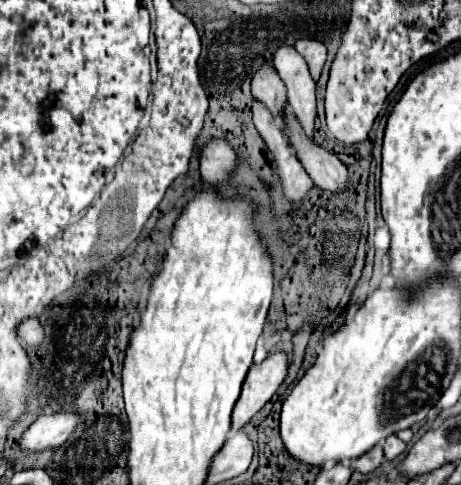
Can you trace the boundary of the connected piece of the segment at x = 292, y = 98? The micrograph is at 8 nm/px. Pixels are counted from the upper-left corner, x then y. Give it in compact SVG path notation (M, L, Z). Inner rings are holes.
M280 46L274 52L272 64L288 88L288 104L292 106L304 132L312 138L316 118L316 84L310 76L306 60L296 52L294 46Z

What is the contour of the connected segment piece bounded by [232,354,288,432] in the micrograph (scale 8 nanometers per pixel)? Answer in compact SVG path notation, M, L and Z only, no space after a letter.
M272 354L262 364L254 364L242 384L240 398L232 412L232 432L240 430L278 390L288 372L286 354Z

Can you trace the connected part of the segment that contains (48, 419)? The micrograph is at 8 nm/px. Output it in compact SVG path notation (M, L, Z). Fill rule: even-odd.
M56 412L50 416L38 416L18 440L18 448L24 452L44 452L62 446L72 430L80 424L80 416L74 412Z

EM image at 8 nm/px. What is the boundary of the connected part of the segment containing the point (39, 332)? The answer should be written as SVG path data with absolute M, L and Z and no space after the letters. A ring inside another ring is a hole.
M28 318L28 320L22 320L20 328L18 328L18 338L22 342L26 342L28 346L34 346L34 344L40 344L44 340L44 330L38 322L38 318Z

